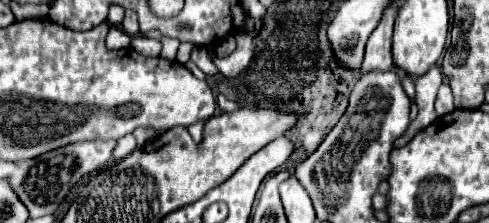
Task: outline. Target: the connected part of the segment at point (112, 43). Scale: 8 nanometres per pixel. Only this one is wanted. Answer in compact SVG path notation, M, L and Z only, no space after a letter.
M110 27L110 33L106 37L106 47L108 49L124 49L124 47L128 47L128 35L118 27Z

